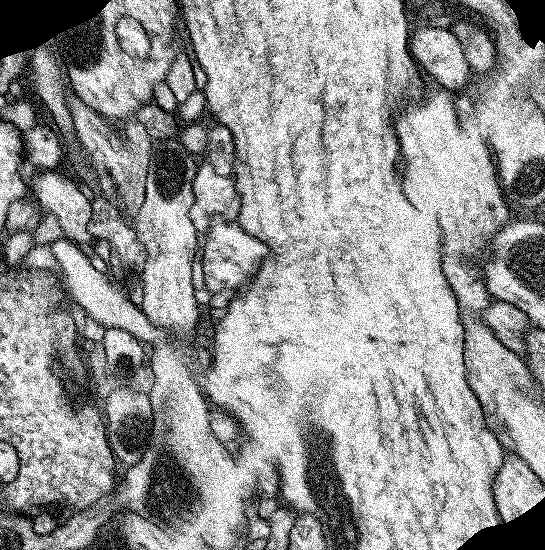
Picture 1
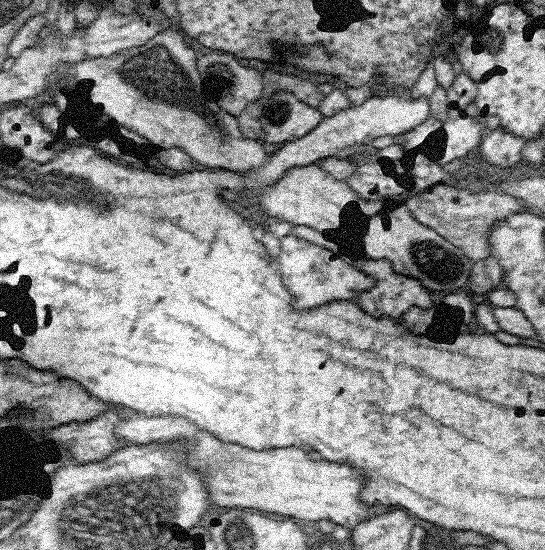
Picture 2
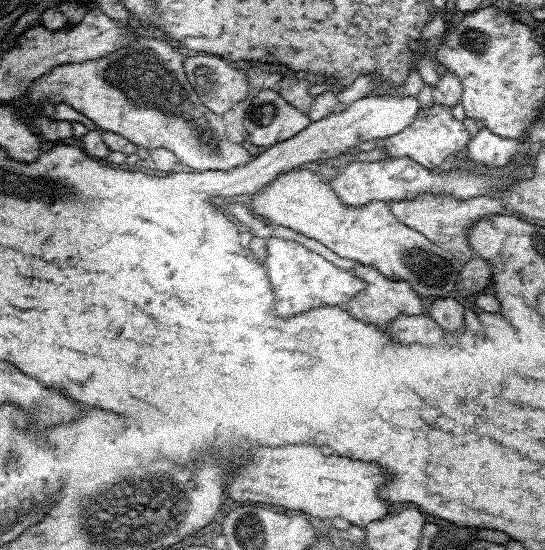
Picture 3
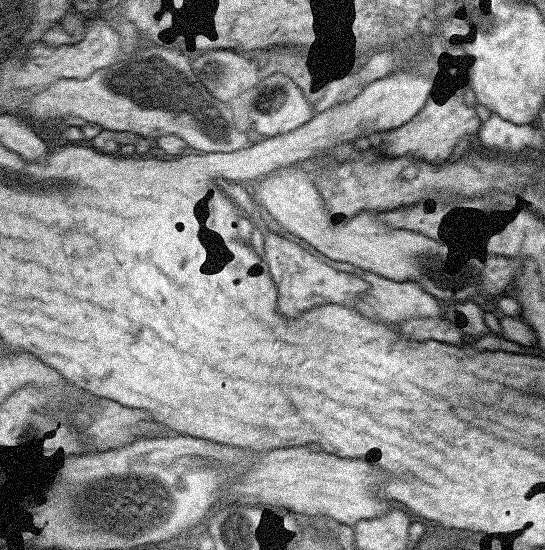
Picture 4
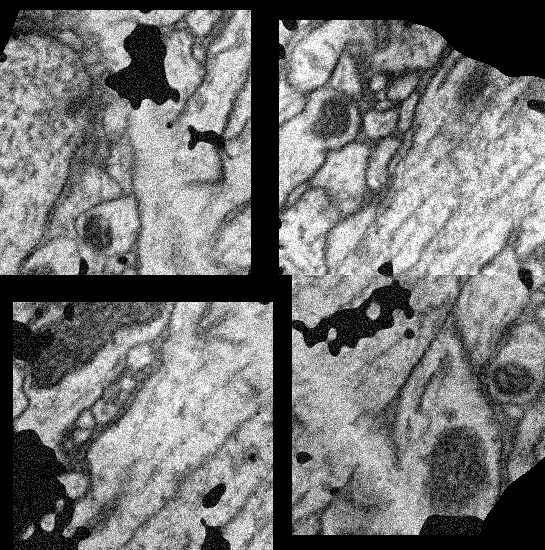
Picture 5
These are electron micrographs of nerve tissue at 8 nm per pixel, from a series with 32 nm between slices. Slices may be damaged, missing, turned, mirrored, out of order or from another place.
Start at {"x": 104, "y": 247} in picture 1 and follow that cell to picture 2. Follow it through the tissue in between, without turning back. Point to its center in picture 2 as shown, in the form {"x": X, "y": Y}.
{"x": 395, "y": 153}

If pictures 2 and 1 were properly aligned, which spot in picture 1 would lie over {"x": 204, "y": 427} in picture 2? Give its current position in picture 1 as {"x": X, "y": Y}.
{"x": 441, "y": 252}

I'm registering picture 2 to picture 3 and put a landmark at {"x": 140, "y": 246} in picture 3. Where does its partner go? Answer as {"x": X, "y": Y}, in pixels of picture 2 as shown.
{"x": 153, "y": 243}

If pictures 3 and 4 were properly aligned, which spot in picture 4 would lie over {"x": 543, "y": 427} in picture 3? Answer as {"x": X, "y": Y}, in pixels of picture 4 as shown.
{"x": 532, "y": 434}

